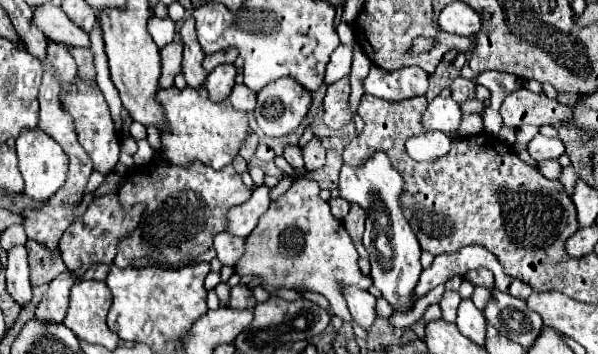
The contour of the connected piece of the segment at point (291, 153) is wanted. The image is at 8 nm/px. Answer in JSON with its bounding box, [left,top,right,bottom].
[282,145,304,169]

